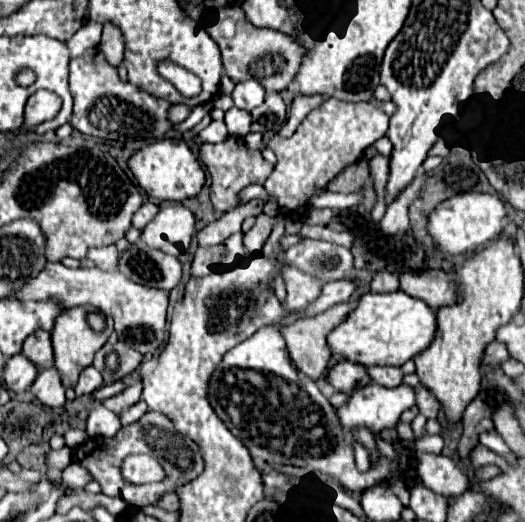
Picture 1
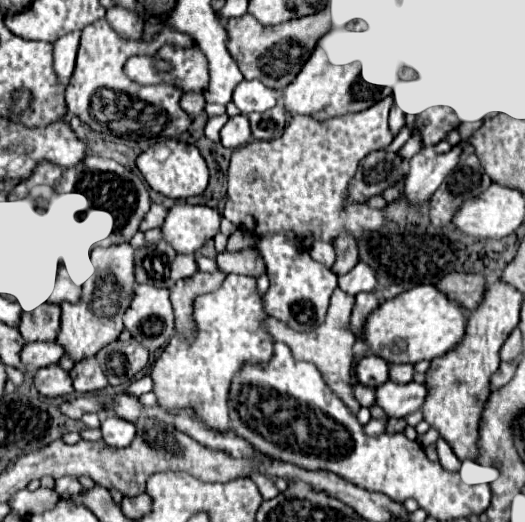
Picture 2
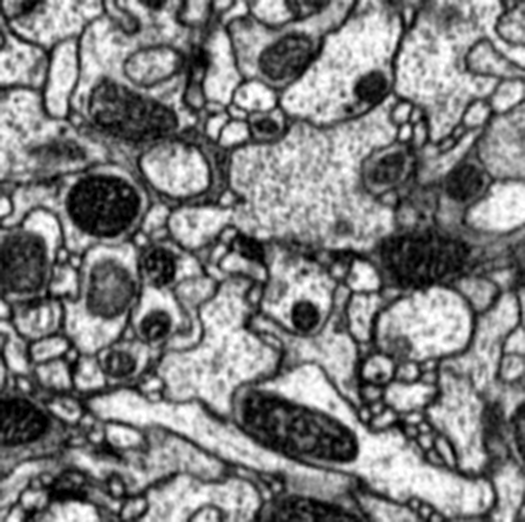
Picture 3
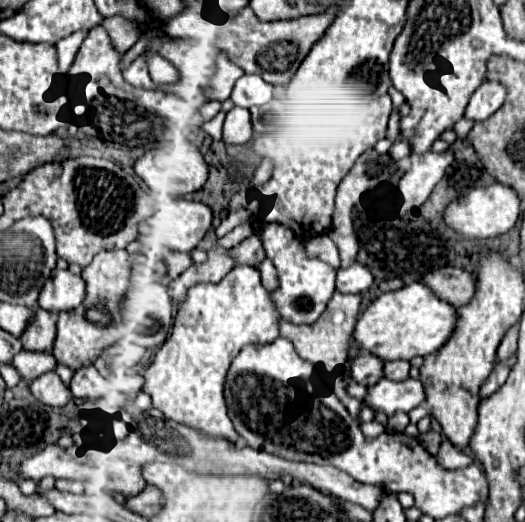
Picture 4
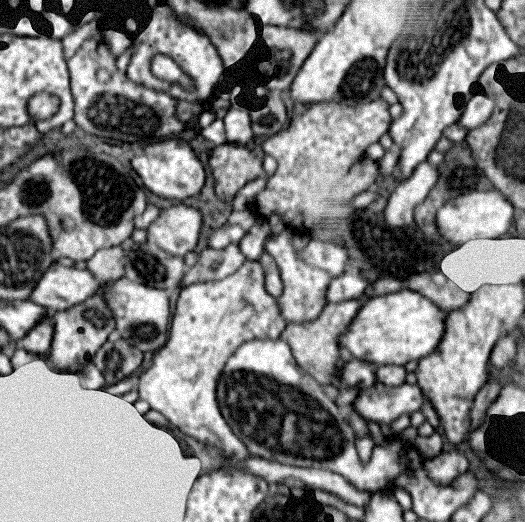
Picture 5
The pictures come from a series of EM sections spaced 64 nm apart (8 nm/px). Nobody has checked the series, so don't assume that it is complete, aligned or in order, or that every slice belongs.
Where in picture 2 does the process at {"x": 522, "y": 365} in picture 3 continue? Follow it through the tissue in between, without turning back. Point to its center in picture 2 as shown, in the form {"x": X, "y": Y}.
{"x": 505, "y": 374}

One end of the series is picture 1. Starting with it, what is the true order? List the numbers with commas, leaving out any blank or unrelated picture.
1, 5, 4, 2, 3

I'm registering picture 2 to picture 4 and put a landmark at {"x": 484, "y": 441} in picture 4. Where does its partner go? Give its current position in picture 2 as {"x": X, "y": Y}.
{"x": 483, "y": 445}

